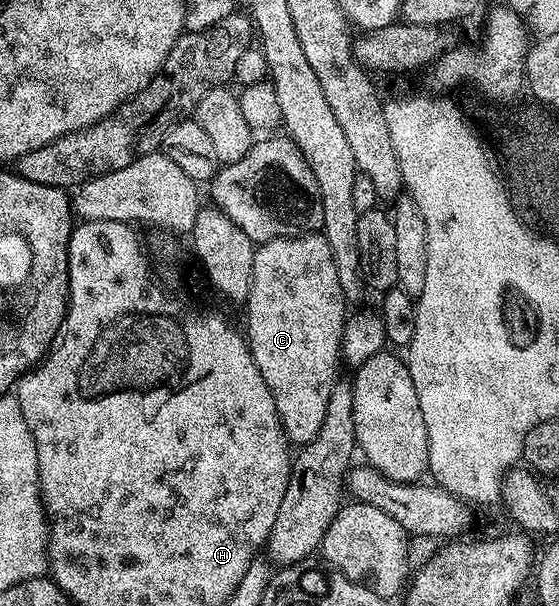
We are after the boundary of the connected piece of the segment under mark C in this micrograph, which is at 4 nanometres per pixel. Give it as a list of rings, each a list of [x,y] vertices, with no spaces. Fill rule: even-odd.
[[[319,232],[265,241],[257,244],[255,251],[254,275],[246,302],[248,349],[262,379],[266,379],[266,387],[270,387],[274,395],[284,434],[293,446],[299,447],[318,435],[318,427],[322,427],[322,419],[326,419],[326,403],[330,403],[332,388],[338,380],[336,364],[339,366],[342,361],[340,344],[346,316],[342,283],[338,283],[338,267],[334,267],[330,243],[326,243]]]

